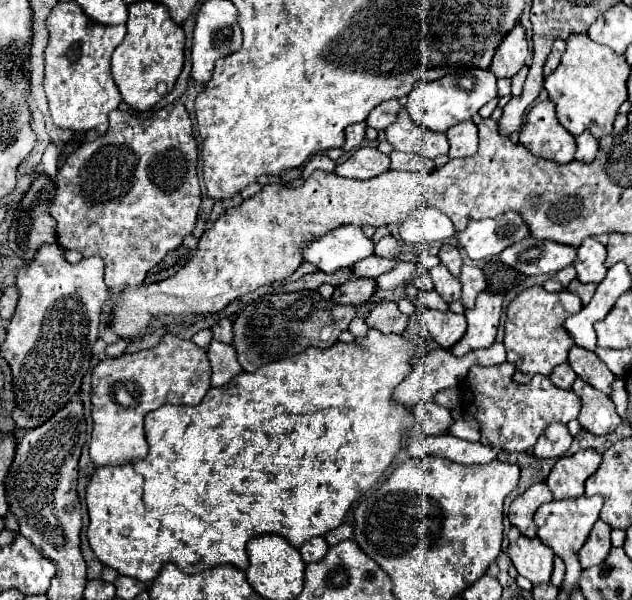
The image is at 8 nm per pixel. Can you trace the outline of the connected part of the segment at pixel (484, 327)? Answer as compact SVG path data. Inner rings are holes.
M482 291L476 299L474 309L470 309L466 313L468 329L466 329L464 337L456 345L452 345L450 353L466 355L480 347L490 347L496 339L500 309L502 309L502 295Z

